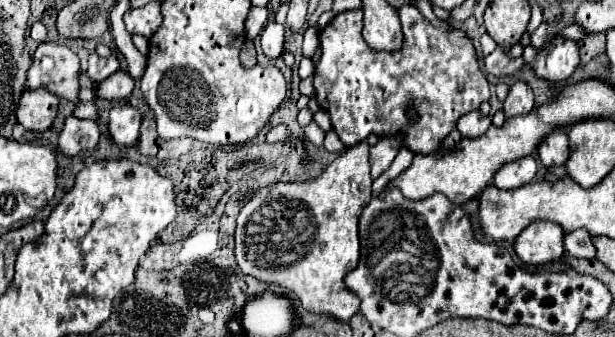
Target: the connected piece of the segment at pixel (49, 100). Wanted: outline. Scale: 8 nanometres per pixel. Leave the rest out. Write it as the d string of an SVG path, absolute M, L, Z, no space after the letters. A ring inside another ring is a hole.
M24 90L16 118L30 132L44 132L52 126L58 110L58 98L50 90Z

